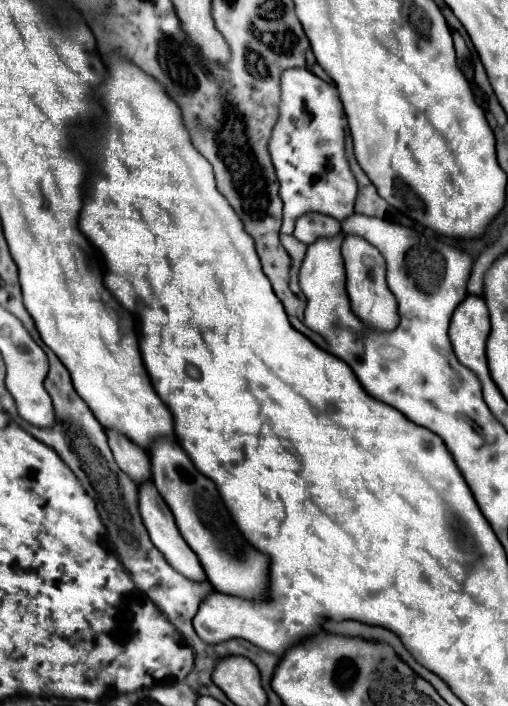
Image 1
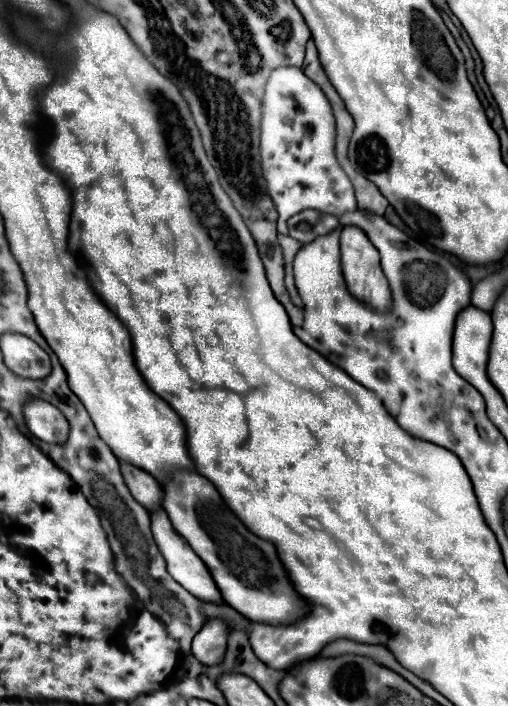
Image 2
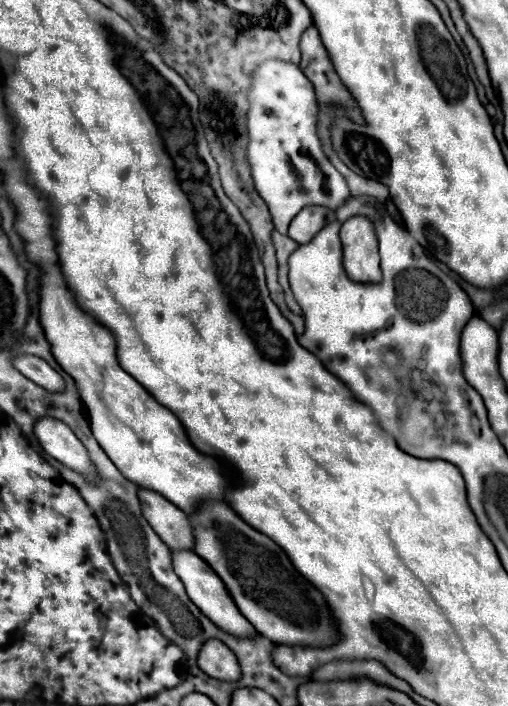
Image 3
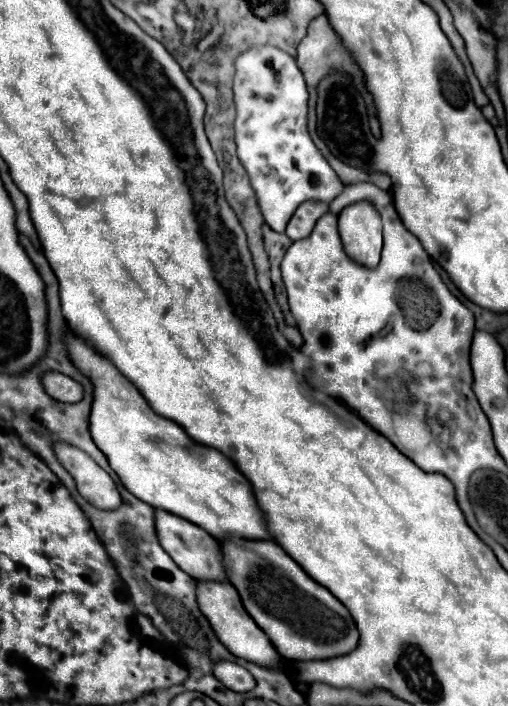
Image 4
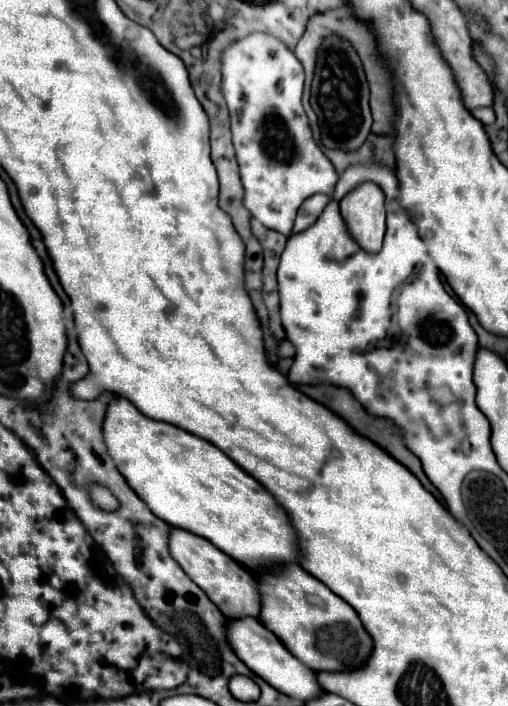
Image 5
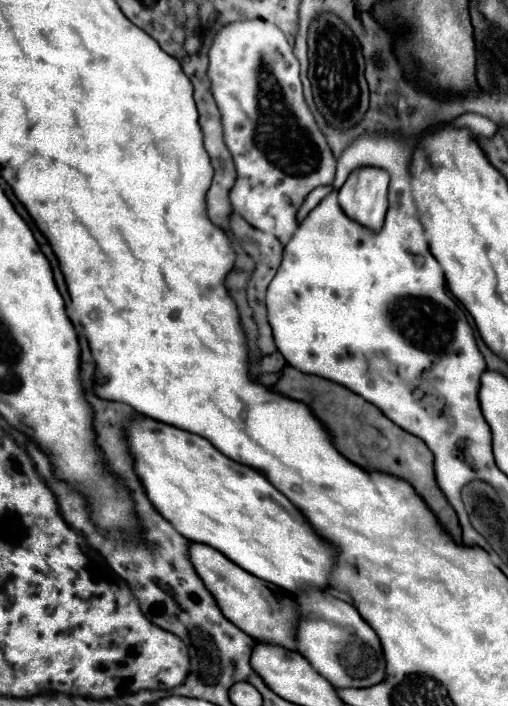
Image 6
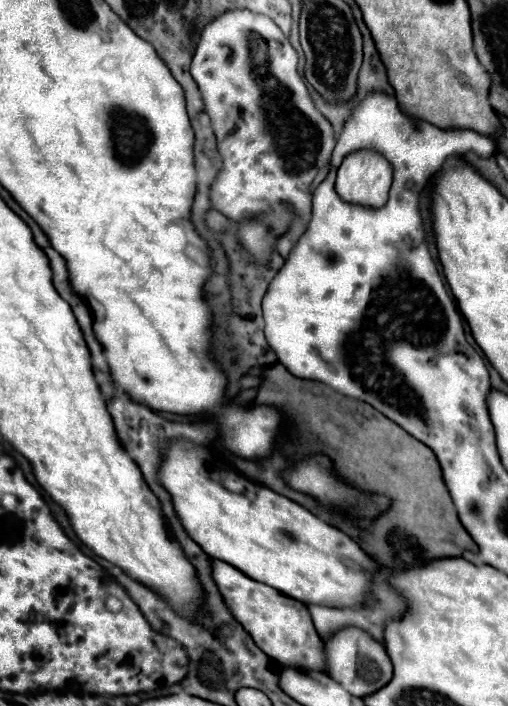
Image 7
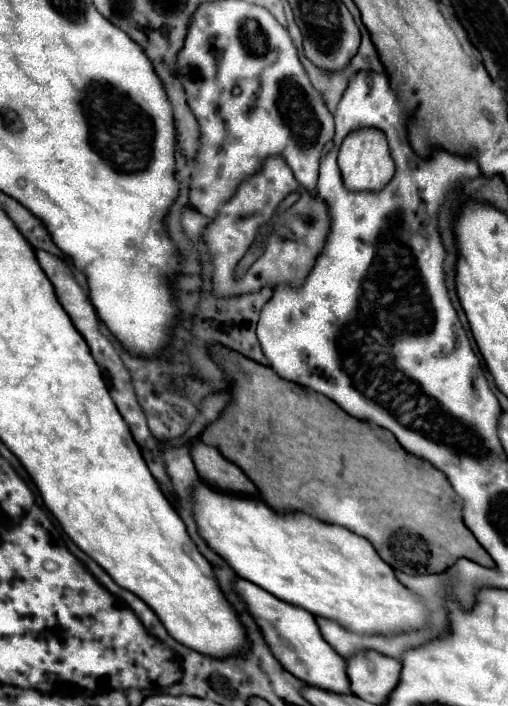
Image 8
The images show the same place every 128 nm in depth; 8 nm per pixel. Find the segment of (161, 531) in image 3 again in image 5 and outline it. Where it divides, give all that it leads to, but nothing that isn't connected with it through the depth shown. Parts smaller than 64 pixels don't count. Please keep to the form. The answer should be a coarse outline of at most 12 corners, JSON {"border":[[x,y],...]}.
{"border":[[172,528],[172,558],[224,616],[258,620],[248,568]]}

